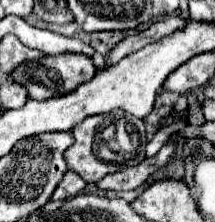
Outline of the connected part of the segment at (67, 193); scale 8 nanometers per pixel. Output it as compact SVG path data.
M66 171L66 175L62 177L62 181L58 183L58 189L52 193L52 199L72 199L74 195L82 193L82 189L86 187L86 181L82 181L82 177L78 177L78 173L74 171Z

